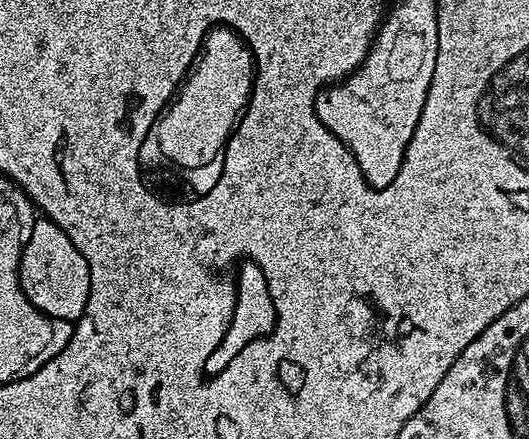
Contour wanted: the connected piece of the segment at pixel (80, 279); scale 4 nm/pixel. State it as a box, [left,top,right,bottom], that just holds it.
[22,224,90,322]

